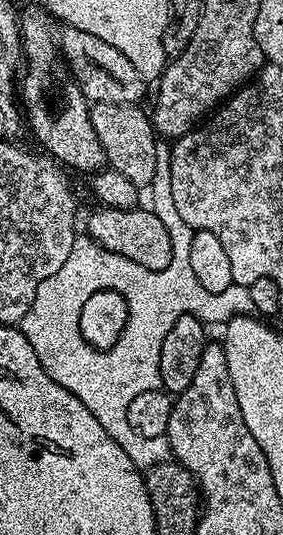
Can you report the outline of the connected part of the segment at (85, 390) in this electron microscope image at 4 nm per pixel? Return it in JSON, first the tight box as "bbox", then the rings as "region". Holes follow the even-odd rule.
{"bbox":[20,236,256,428],"region":[[[88,236],[75,237],[72,252],[68,252],[68,260],[48,280],[36,288],[36,296],[23,316],[20,326],[34,326],[34,342],[32,352],[36,352],[36,360],[60,384],[60,388],[68,388],[96,420],[100,420],[103,428],[106,422],[114,426],[114,422],[128,422],[128,404],[140,396],[140,392],[157,390],[161,387],[160,380],[160,348],[164,344],[164,336],[168,336],[172,324],[185,314],[195,314],[198,318],[238,317],[253,315],[256,312],[249,286],[229,285],[220,293],[208,292],[200,288],[200,280],[192,273],[192,264],[188,264],[185,252],[179,253],[163,270],[149,270],[119,254],[108,252],[103,246],[91,240]],[[110,311],[116,312],[118,335],[111,340],[110,346],[96,340],[101,326],[112,322]]]}

